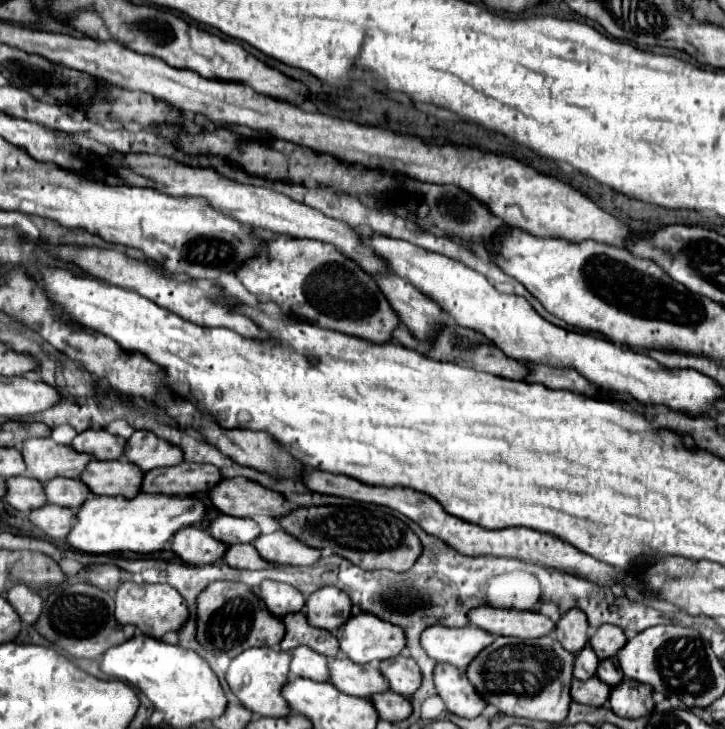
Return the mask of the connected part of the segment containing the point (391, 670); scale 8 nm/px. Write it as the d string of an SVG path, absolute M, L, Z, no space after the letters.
M397 656L381 662L381 672L389 682L389 690L401 696L411 696L421 686L421 672L413 658Z

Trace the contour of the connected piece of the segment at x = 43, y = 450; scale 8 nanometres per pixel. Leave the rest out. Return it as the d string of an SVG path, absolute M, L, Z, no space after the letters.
M27 438L21 444L21 454L27 464L27 476L47 482L55 476L79 478L91 456L75 452L67 444L55 444L47 438Z

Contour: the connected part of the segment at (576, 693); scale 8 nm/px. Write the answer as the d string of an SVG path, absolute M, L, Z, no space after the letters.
M591 676L589 680L575 680L571 682L571 698L579 704L587 706L603 706L607 702L607 696L611 692L611 686L603 684L597 676Z

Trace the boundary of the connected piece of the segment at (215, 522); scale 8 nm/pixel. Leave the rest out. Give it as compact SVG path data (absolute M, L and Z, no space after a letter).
M219 514L209 522L207 532L225 544L237 544L237 542L251 542L259 536L259 526L251 518L237 518L237 516L227 516Z

